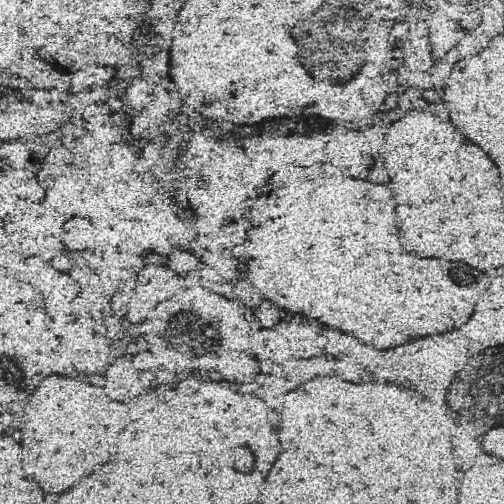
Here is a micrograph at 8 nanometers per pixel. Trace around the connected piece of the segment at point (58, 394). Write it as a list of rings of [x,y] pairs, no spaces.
[[[50,376],[43,378],[24,408],[22,446],[26,452],[24,474],[50,494],[62,494],[116,458],[120,434],[130,422],[130,408],[110,400],[86,380]]]

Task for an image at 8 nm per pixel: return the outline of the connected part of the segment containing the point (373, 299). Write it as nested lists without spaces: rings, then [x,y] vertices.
[[[322,164],[310,166],[310,168],[284,166],[270,180],[270,184],[264,188],[264,192],[256,200],[254,212],[250,216],[250,238],[248,238],[248,244],[244,246],[244,252],[248,254],[248,268],[250,268],[250,278],[254,282],[254,288],[258,292],[266,294],[274,304],[278,304],[283,310],[316,319],[320,323],[330,326],[330,328],[338,328],[344,334],[350,334],[350,336],[362,340],[364,344],[372,346],[372,348],[380,348],[380,350],[382,348],[394,348],[394,346],[400,346],[400,344],[416,340],[416,338],[426,338],[426,336],[432,336],[432,334],[442,334],[442,332],[460,328],[462,324],[466,324],[472,318],[480,296],[488,288],[486,274],[476,270],[474,266],[468,266],[468,264],[462,264],[462,274],[460,274],[456,264],[450,264],[450,262],[444,262],[444,260],[438,260],[438,258],[426,260],[426,258],[412,254],[400,242],[400,232],[398,232],[396,222],[398,222],[398,206],[396,206],[394,192],[388,186],[374,184],[374,182],[368,182],[368,180],[354,180],[354,178],[342,176],[338,170],[322,166]]]

